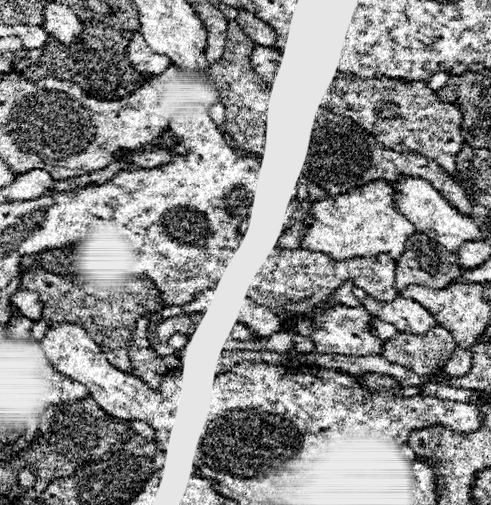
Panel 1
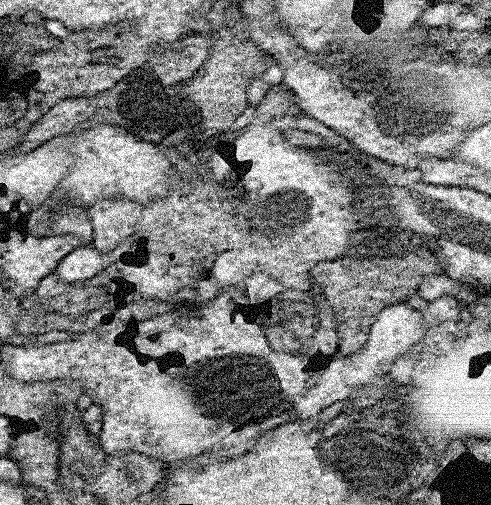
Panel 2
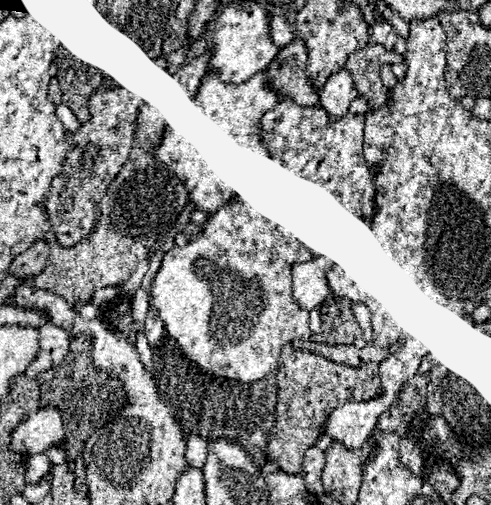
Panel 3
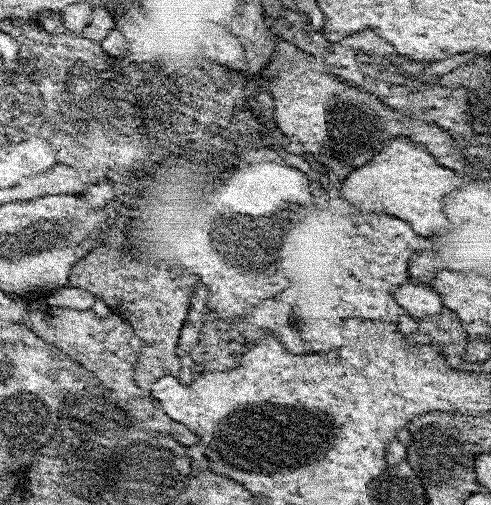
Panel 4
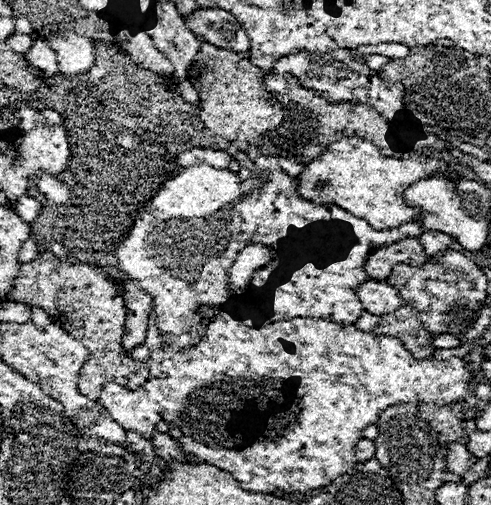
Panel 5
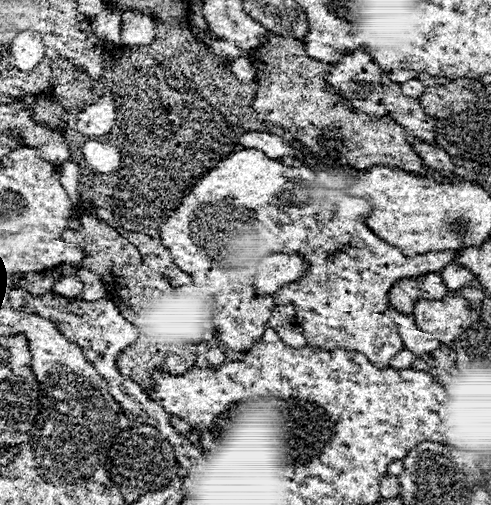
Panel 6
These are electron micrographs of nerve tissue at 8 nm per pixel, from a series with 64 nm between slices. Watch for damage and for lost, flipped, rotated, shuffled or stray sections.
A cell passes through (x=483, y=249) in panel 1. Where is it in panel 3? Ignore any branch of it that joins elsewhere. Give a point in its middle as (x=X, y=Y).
(x=282, y=34)

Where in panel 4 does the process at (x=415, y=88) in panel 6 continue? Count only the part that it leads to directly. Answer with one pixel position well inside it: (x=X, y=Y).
(x=440, y=68)

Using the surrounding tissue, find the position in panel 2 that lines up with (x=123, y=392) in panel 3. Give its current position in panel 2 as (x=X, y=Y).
(x=354, y=106)

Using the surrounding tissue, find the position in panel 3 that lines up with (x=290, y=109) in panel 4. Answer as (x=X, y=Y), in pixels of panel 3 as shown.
(x=103, y=273)

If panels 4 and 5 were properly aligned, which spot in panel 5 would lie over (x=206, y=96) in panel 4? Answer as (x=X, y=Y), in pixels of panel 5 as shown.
(x=132, y=101)

